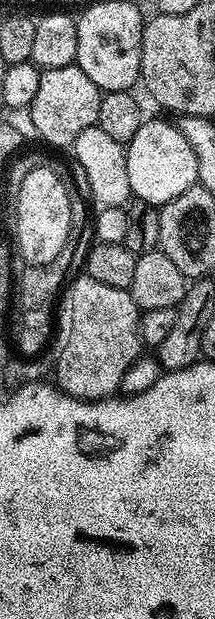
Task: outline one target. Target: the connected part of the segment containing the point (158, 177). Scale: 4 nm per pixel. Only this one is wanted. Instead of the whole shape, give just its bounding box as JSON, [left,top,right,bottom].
[126,120,198,207]

